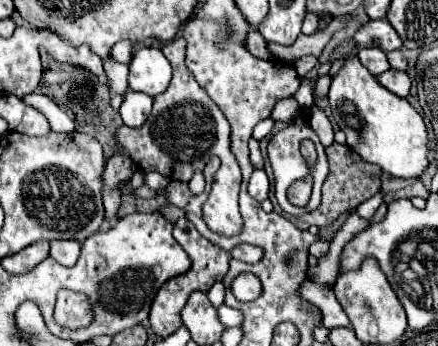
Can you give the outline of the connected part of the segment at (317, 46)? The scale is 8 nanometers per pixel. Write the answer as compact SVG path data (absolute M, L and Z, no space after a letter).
M345 17L343 19L333 19L325 31L319 31L319 33L313 33L313 35L301 35L291 47L281 47L281 45L271 45L269 43L269 51L277 59L281 59L281 61L285 59L287 63L295 63L303 55L315 55L315 57L319 57L319 53L323 51L323 47L327 45L327 41L331 39L331 35L335 31L343 29L345 21L347 21Z

